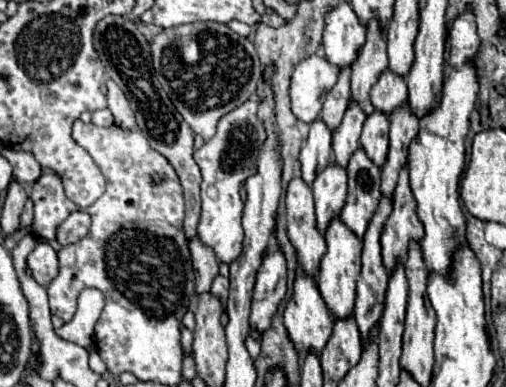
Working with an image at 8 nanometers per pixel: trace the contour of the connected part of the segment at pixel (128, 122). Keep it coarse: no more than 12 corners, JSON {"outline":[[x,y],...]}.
{"outline":[[114,81],[108,85],[108,109],[116,125],[136,131],[138,123],[126,95]]}

